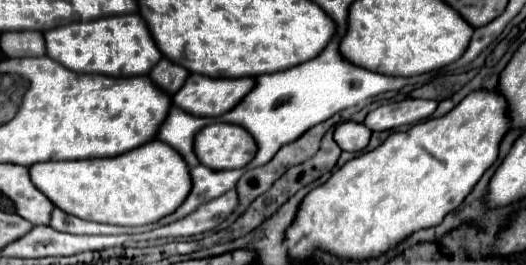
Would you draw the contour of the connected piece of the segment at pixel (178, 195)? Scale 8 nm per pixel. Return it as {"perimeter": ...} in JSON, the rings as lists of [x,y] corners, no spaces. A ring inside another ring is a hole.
{"perimeter":[[[161,141],[145,143],[109,159],[47,161],[29,167],[33,185],[61,211],[85,221],[147,225],[173,213],[189,193],[189,169],[181,155]]]}

